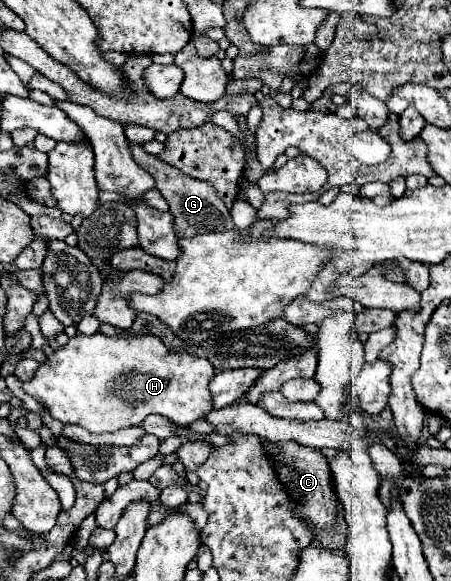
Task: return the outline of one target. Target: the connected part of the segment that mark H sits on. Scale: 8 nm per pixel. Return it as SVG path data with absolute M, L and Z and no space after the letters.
M77 331L65 347L47 355L45 363L39 363L35 375L23 383L23 391L41 403L49 415L61 423L71 423L87 429L89 433L109 433L143 423L151 413L163 415L177 425L191 425L195 419L205 417L211 411L211 395L207 391L215 369L207 359L199 359L187 353L175 353L159 341L155 335L133 335L129 331L121 335L83 335Z

